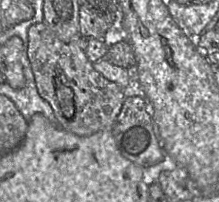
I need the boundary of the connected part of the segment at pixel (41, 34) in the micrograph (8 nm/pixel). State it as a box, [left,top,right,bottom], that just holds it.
[27,23,126,135]

